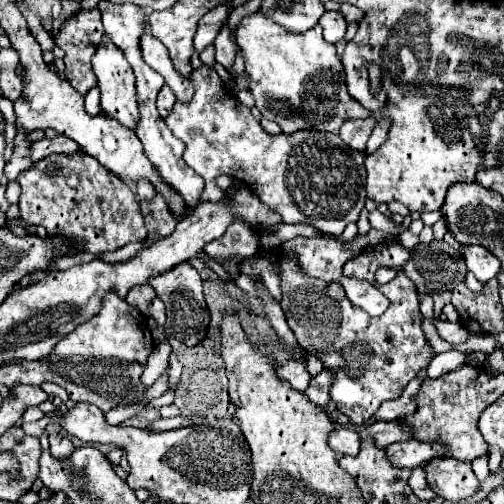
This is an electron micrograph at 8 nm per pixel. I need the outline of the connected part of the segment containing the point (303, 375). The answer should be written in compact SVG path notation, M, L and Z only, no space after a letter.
M288 362L286 366L280 366L278 368L278 376L282 380L288 380L288 384L292 388L300 390L300 392L304 392L306 386L308 386L308 382L310 382L310 374L308 374L306 366L300 364L300 362Z

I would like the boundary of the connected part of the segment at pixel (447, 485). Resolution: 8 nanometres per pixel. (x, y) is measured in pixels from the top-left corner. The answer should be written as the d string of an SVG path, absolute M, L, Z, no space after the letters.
M448 456L434 458L424 466L424 472L428 486L446 500L458 502L478 490L478 478L474 476L470 462L460 462Z

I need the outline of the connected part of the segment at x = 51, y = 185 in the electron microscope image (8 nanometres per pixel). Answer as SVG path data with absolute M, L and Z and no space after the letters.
M52 154L44 160L34 162L32 168L20 172L18 176L22 194L20 194L20 218L28 226L44 226L48 234L62 234L66 238L74 238L74 244L84 252L108 252L126 246L128 242L146 240L144 218L140 212L140 204L134 198L134 192L108 168L104 168L96 158L88 154L62 156Z

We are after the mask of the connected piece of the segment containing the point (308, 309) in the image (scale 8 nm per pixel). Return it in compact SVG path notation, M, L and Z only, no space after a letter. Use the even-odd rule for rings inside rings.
M378 244L376 254L374 248L366 248L362 254L352 258L344 266L344 276L362 278L372 282L390 302L388 310L374 318L366 314L362 308L350 304L344 294L344 288L338 282L326 284L316 278L304 276L296 262L280 260L280 276L282 276L282 310L288 316L288 326L292 328L298 344L324 362L326 368L334 370L334 382L330 390L330 398L336 402L338 410L350 418L352 424L362 426L370 422L376 414L378 406L386 400L394 400L402 394L406 384L418 376L422 368L430 364L434 358L432 346L428 344L424 330L420 326L422 314L418 310L418 292L414 282L400 270L400 266L408 260L408 250L402 244ZM378 268L396 268L398 274L388 284L378 284L374 274Z

